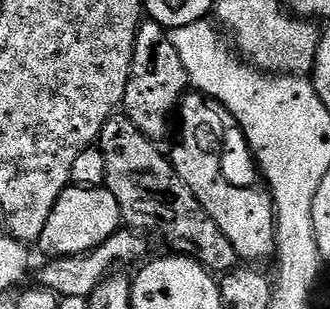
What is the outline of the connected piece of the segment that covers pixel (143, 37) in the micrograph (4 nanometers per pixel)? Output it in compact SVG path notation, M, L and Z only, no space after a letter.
M151 20L141 21L140 27L136 29L136 47L132 57L130 80L126 84L122 113L134 120L134 124L138 124L138 128L146 137L160 140L168 130L168 121L171 120L172 114L174 118L189 90L186 64L182 64L182 56L178 56L178 48L174 48L169 27Z

